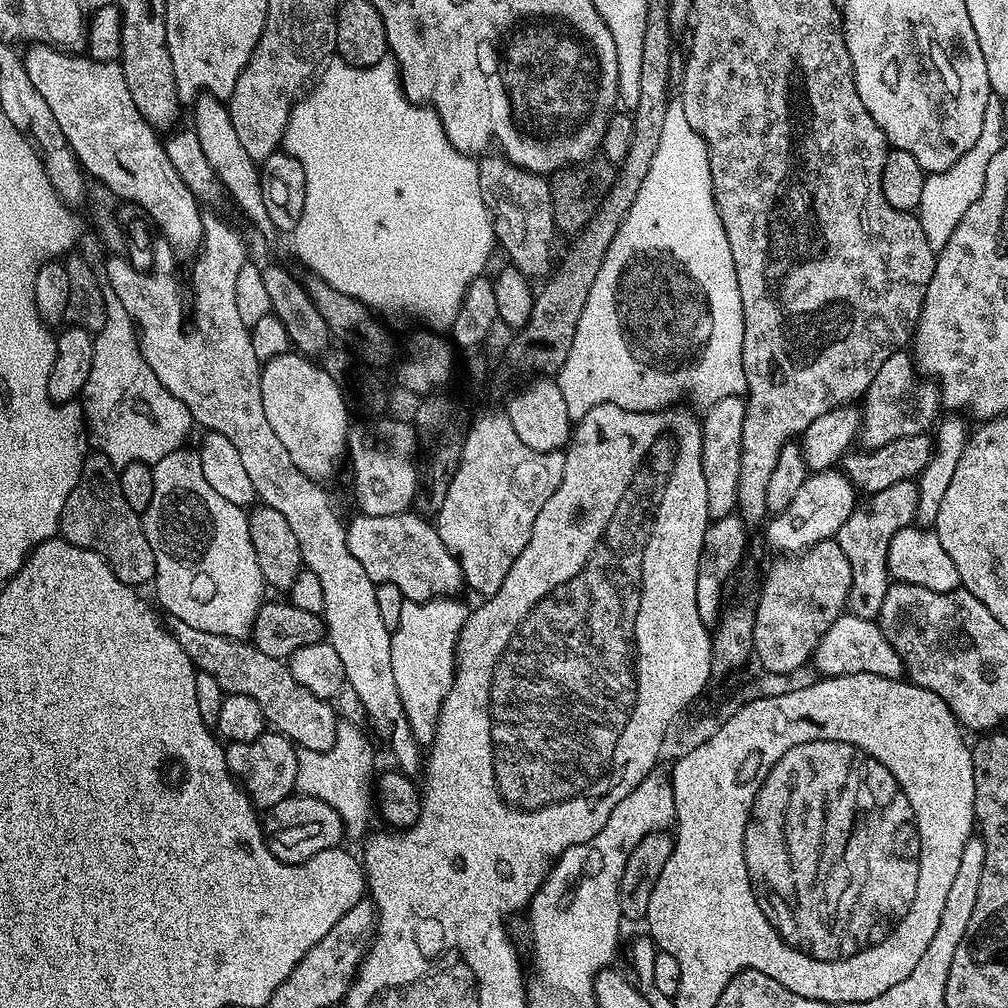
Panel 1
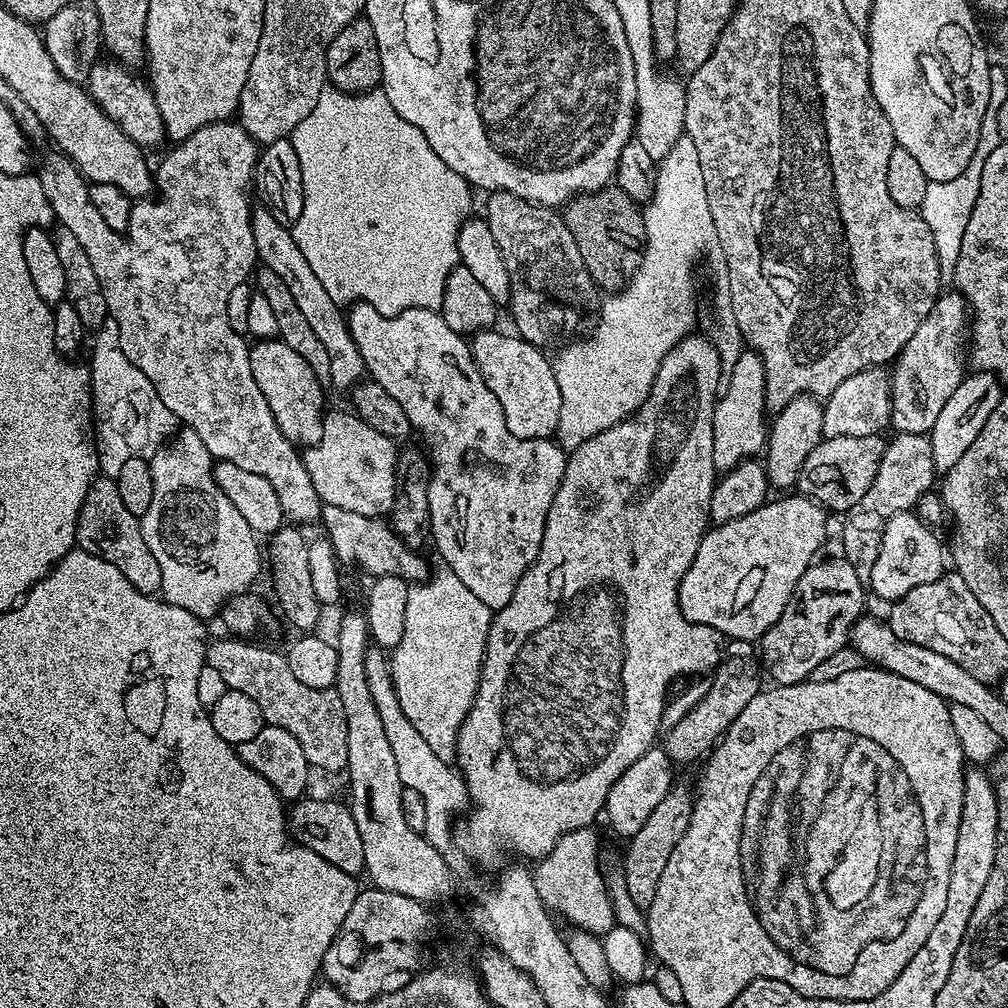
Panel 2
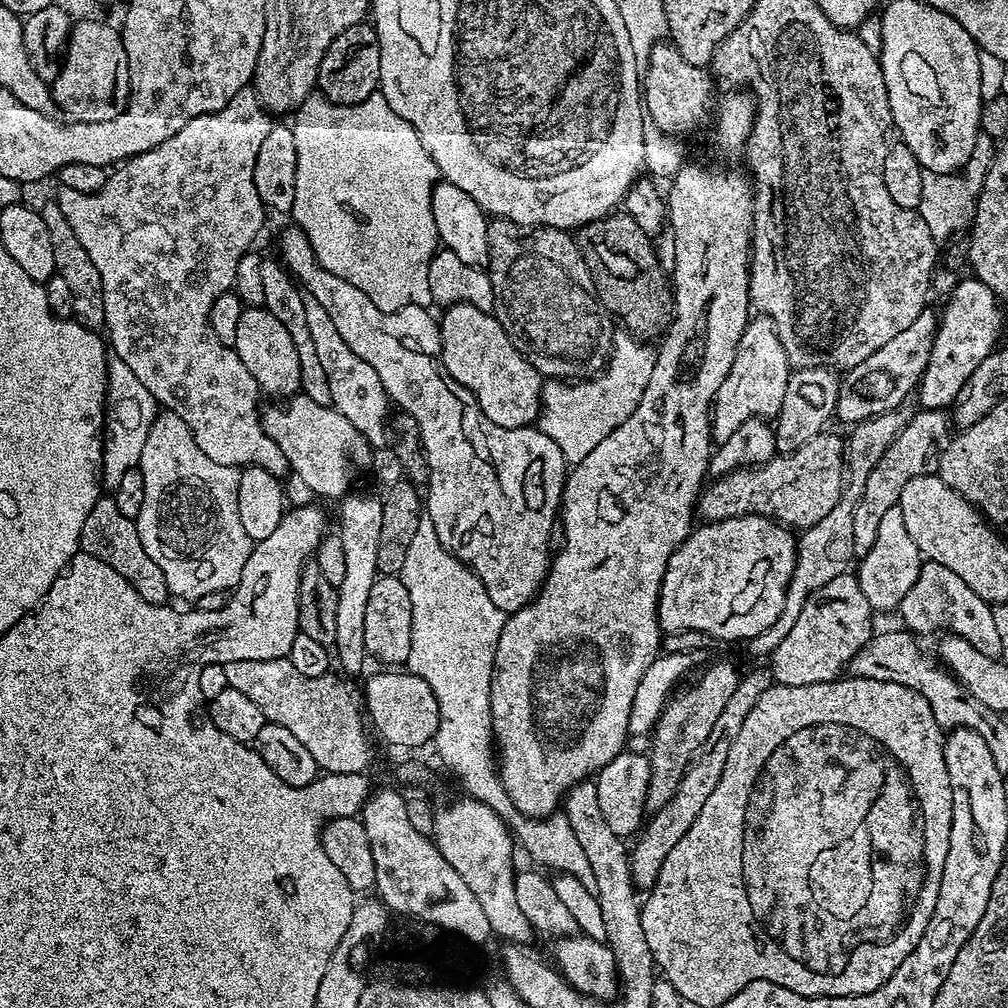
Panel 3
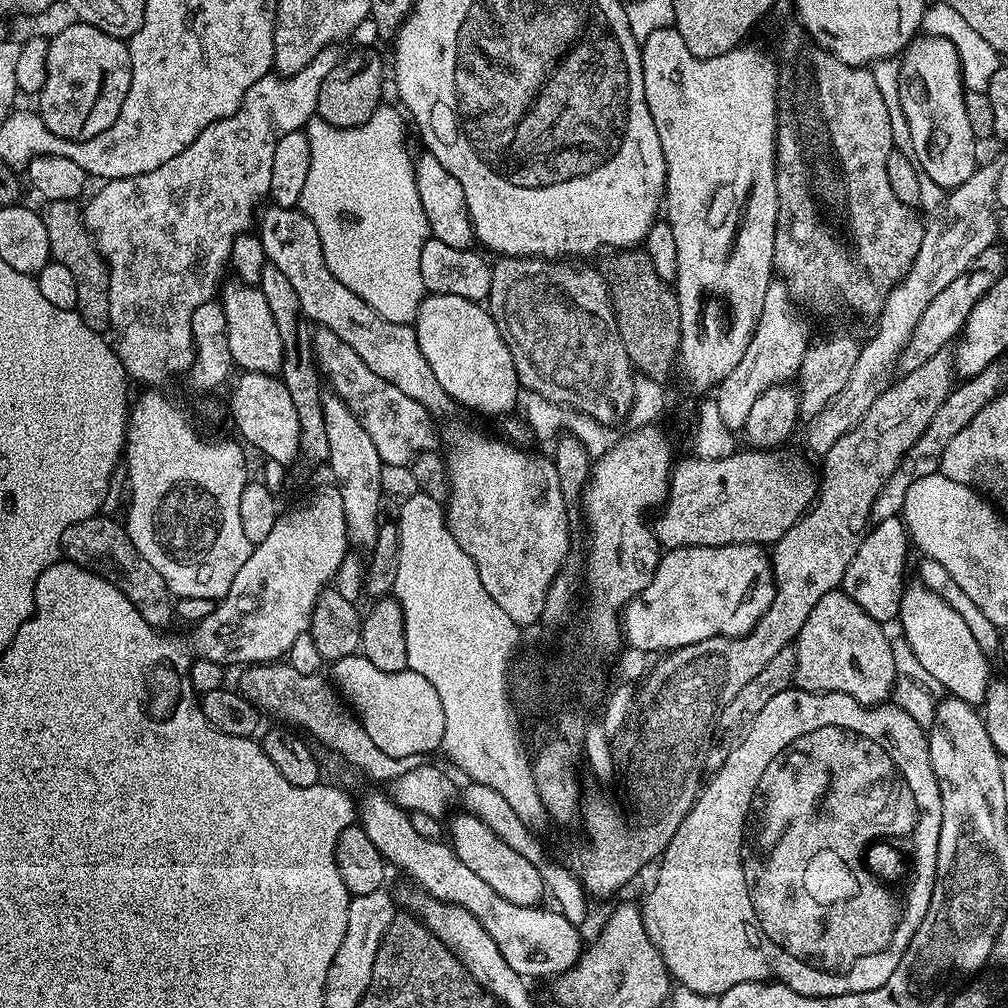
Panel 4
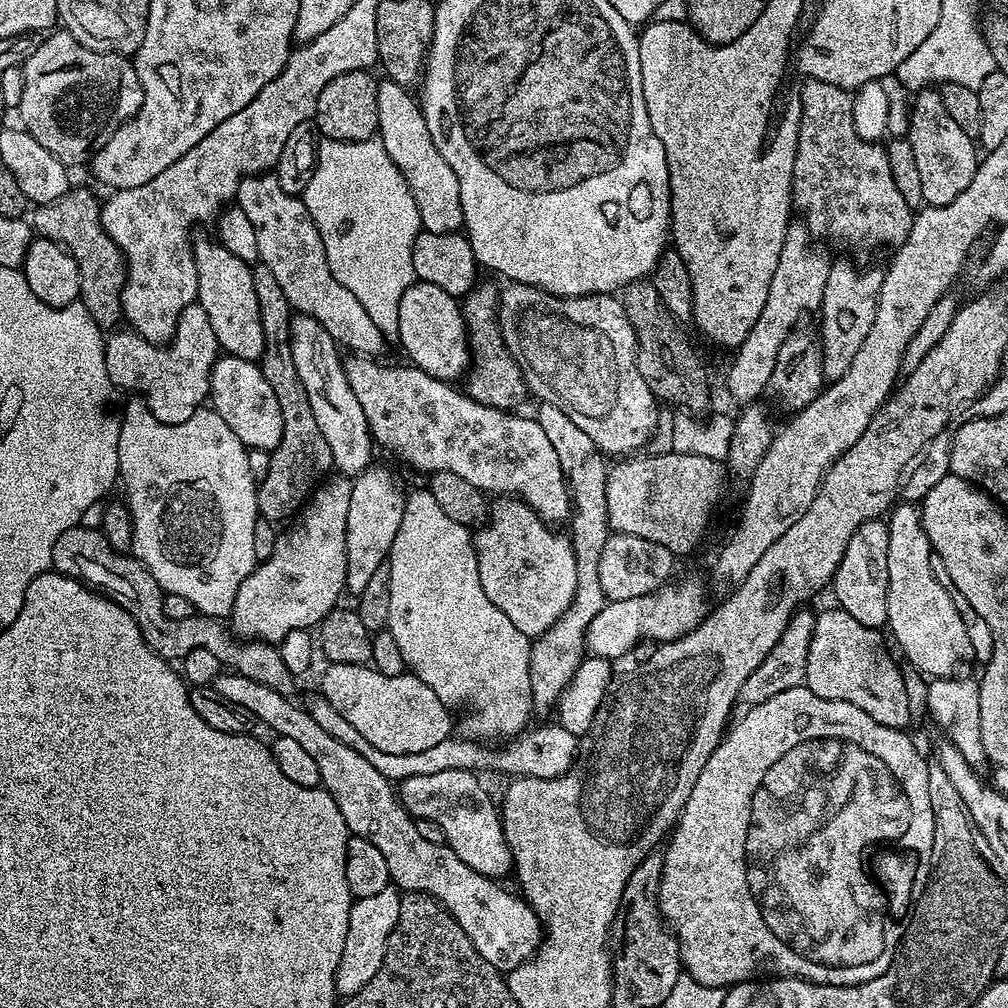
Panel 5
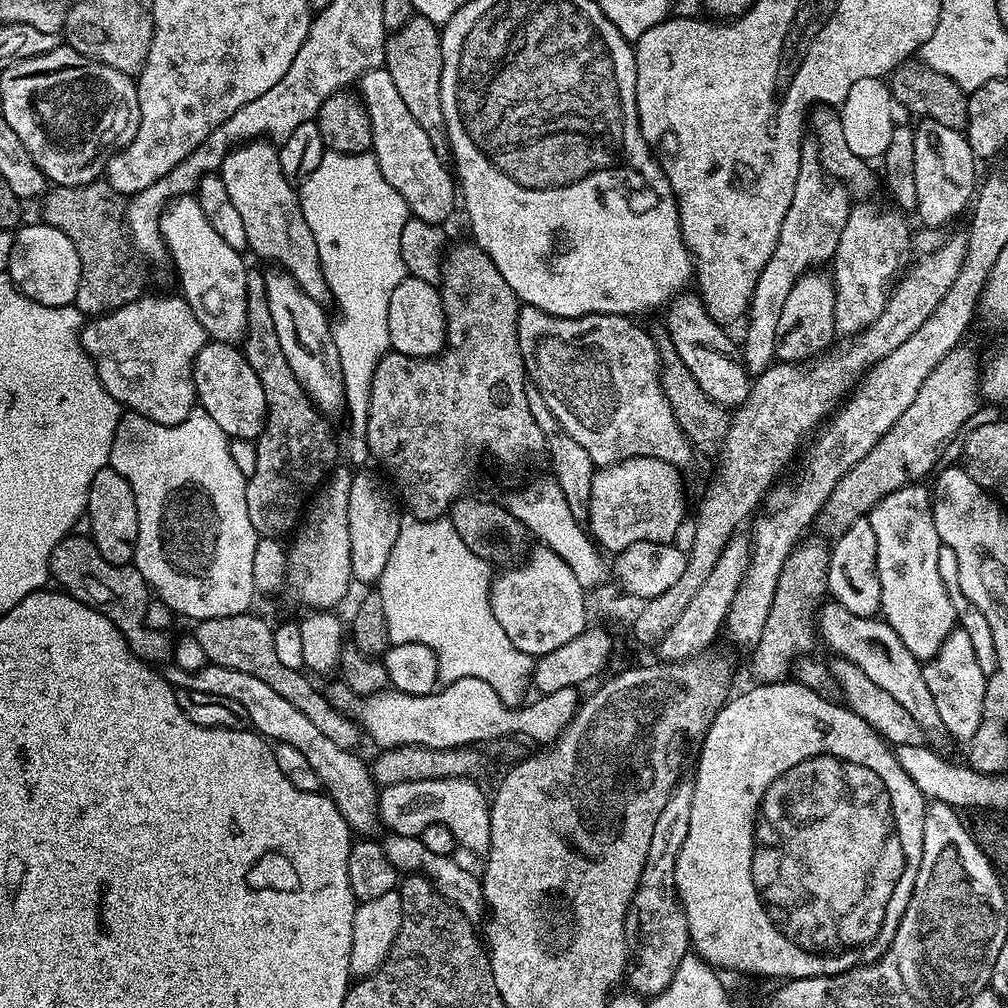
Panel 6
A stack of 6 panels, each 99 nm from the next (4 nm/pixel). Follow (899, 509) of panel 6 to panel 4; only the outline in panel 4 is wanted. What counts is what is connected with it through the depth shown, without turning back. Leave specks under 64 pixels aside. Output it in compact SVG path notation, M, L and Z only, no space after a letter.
M909 583L900 595L900 615L898 625L904 633L902 639L922 664L927 674L933 676L935 683L945 688L948 696L957 696L962 702L973 706L983 705L988 689L990 658L974 642L974 634L962 622L962 617L953 610L938 594L925 584Z

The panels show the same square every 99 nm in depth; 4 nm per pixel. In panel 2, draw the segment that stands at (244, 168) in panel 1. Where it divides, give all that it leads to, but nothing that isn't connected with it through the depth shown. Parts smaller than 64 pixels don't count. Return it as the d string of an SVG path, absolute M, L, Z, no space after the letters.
M256 206L252 210L252 233L257 261L263 267L274 270L274 274L278 274L282 282L286 282L290 295L305 316L310 330L314 330L314 335L320 339L322 347L326 349L326 354L330 357L331 387L345 388L345 390L355 388L366 376L362 354L350 334L341 305L336 304L334 298L330 298L330 294L326 294L326 286L322 286L314 270L310 270L310 262L306 262L302 250L298 250L298 242L294 242L291 227L278 222L278 218L274 218L274 214L270 214L268 208Z

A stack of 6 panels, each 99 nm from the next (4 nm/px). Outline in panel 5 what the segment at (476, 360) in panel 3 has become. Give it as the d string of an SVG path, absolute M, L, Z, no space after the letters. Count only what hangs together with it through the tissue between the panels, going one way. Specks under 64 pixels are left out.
M413 282L402 294L398 310L398 343L404 347L411 363L435 380L456 382L470 368L468 328L464 324L462 304L457 297L446 294L438 286Z

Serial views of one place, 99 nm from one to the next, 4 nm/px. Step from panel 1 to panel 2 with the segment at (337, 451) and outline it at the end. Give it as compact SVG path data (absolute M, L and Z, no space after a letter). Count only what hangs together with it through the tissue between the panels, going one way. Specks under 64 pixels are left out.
M279 338L256 340L248 353L250 374L254 374L254 382L258 382L258 390L262 390L262 398L266 398L266 406L270 406L270 414L274 414L274 422L278 422L282 434L297 446L314 446L322 438L326 415L324 392L320 389L322 381L301 356Z

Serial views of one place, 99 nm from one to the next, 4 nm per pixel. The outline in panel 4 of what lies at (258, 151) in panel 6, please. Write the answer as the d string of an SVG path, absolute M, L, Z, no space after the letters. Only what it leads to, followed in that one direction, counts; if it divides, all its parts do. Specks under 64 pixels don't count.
M277 204L265 207L258 216L258 235L262 242L262 250L268 263L278 266L282 274L286 274L290 286L294 286L294 294L298 294L300 310L313 325L334 330L378 378L386 378L402 394L410 394L414 402L422 402L429 412L439 414L450 407L448 395L438 386L438 378L434 378L434 370L426 362L422 350L416 341L416 329L412 324L395 324L382 318L358 294L346 290L324 261L322 254L322 238L318 238L318 230L310 218L301 212L299 207L283 208Z

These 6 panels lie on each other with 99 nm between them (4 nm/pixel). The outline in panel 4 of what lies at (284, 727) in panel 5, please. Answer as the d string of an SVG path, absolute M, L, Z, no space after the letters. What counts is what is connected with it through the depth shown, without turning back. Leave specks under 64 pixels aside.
M387 791L368 792L361 800L358 800L358 824L366 830L366 838L370 838L374 846L378 846L385 861L391 867L393 864L394 867L401 868L412 879L411 883L421 892L427 892L428 895L442 902L462 906L468 910L482 924L486 934L490 934L490 938L494 940L494 946L498 946L498 954L502 954L502 958L506 960L506 966L510 966L510 970L514 970L519 976L555 978L578 963L582 943L580 944L581 929L577 925L571 924L559 910L551 908L551 912L550 909L544 908L545 906L531 908L530 906L514 906L514 902L506 902L506 898L496 893L487 882L482 882L482 878L478 878L478 874L474 874L474 870L470 870L470 866L466 866L466 862L462 862L462 858L458 858L458 854L443 839L422 838L422 834L414 830L411 815L396 805Z

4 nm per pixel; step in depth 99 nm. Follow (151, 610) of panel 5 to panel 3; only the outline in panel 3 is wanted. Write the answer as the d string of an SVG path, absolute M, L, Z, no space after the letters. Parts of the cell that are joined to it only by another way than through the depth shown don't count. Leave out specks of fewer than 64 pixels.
M104 494L98 502L94 502L94 510L90 510L80 535L80 551L98 558L98 562L106 562L106 566L114 566L142 598L151 604L168 604L170 593L166 586L166 578L162 570L148 557L142 546L142 538L136 529L136 521L131 515L127 516L114 501L111 495Z

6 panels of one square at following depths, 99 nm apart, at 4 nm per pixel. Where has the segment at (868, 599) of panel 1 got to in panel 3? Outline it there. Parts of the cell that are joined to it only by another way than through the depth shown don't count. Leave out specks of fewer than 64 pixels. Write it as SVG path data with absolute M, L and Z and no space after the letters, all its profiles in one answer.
M925 408L913 415L912 421L904 427L890 442L886 454L870 470L864 483L860 500L854 510L854 546L856 556L864 557L868 548L874 546L874 538L878 538L878 522L899 502L899 494L910 479L918 475L934 475L940 471L940 459L944 453L950 437L953 435L954 425L949 413L943 408Z

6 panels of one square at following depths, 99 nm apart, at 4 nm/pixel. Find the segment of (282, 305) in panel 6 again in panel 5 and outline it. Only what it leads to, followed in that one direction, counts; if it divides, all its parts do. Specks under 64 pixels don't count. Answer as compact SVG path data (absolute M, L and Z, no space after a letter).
M296 314L292 317L292 361L294 370L298 370L302 390L306 390L310 410L314 410L314 422L318 422L318 430L322 430L322 438L326 438L326 446L330 446L333 469L351 478L357 477L360 472L366 471L374 460L372 430L366 422L366 414L362 414L362 405L358 403L358 397L354 395L354 390L350 390L350 382L346 382L341 349L336 340L330 338L330 334L326 334L324 327L313 316Z

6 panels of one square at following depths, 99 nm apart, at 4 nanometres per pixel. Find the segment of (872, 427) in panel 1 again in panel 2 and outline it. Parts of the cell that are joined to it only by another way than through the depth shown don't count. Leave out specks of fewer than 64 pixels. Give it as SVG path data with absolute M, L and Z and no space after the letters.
M955 290L941 291L922 326L914 330L910 342L901 350L890 368L892 377L892 423L896 432L931 433L942 406L958 390L966 375L966 333L970 313L964 295Z

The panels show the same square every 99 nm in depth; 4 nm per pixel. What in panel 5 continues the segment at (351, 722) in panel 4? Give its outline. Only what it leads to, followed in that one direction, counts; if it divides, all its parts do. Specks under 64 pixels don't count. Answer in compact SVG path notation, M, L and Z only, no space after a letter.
M316 694L313 700L306 704L306 711L314 718L314 722L318 722L318 726L322 726L322 730L326 730L326 734L330 734L330 738L338 738L338 742L346 742L346 746L358 750L358 754L362 754L362 758L366 758L366 762L370 762L370 766L378 770L378 774L393 782L418 778L422 774L442 774L442 770L462 770L477 774L505 772L508 778L558 778L572 769L580 750L581 737L575 736L559 723L552 722L549 728L529 727L515 738L509 739L512 741L508 744L500 744L497 748L491 748L488 745L491 743L481 742L476 738L449 738L418 753L383 753L372 746L354 726L350 726L346 718L338 710L334 710L321 694Z

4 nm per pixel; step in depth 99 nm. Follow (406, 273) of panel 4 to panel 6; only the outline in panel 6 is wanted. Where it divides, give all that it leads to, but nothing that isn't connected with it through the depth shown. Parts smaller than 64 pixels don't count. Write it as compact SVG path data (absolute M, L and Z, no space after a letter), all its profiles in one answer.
M325 151L322 162L318 162L318 170L314 170L314 174L307 176L299 185L298 195L306 226L314 236L324 281L331 299L336 299L336 308L340 311L340 317L337 320L335 317L330 329L344 379L344 408L352 419L352 436L346 437L344 444L342 440L342 448L343 451L344 448L348 451L348 456L353 461L348 460L356 465L369 459L364 442L364 423L368 421L368 387L372 384L372 375L378 362L390 348L386 314L394 286L398 286L398 282L402 282L406 275L400 242L402 226L406 226L410 213L402 194L398 194L398 190L394 190L390 182L386 182L371 151L359 152L353 156L345 152Z

